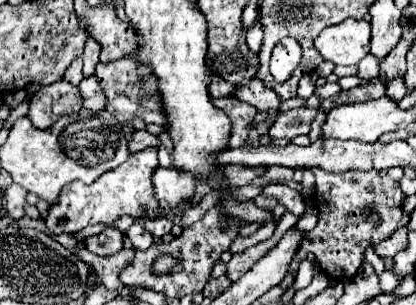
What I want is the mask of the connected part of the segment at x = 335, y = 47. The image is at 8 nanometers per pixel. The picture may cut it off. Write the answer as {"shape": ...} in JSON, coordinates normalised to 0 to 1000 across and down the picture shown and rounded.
{"shape":[[[829,62],[825,75],[781,89],[757,128],[757,154],[781,200],[796,200],[805,213],[858,213],[887,174],[887,134],[892,134],[892,82],[877,62],[863,62],[863,69]]]}

